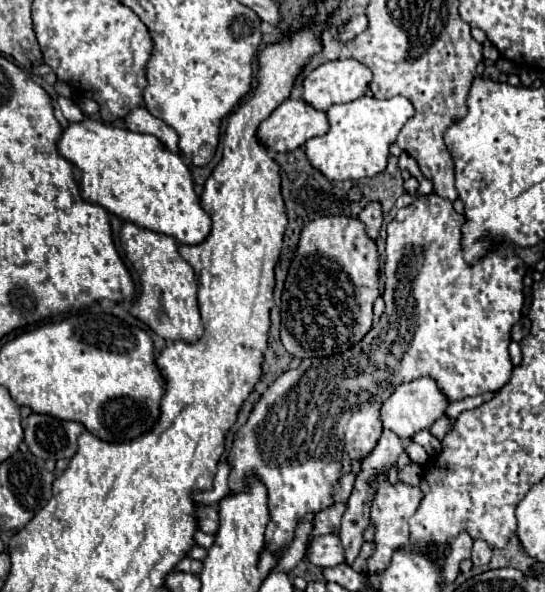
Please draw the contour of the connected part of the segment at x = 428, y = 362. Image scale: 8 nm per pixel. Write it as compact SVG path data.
M430 193L426 197L418 197L412 205L398 209L398 213L394 215L394 219L388 223L386 227L386 263L384 263L384 273L386 273L386 293L382 297L386 297L386 309L378 321L378 325L374 325L360 343L356 343L354 347L350 347L350 351L344 351L340 355L330 355L326 359L302 359L302 363L296 369L288 369L284 371L280 377L274 379L274 383L270 383L270 387L260 395L260 399L256 401L254 409L250 411L248 421L236 431L236 437L232 441L230 447L230 455L226 457L228 465L230 465L230 475L228 475L228 495L234 495L238 491L248 491L248 479L258 479L262 481L262 485L268 491L268 511L270 511L270 521L266 525L266 549L274 555L274 557L282 557L282 553L288 549L288 545L294 539L294 531L296 525L304 519L304 515L308 513L320 513L326 507L334 505L334 485L350 471L354 461L362 461L366 455L370 455L370 451L376 447L380 433L382 433L382 421L380 421L380 405L394 393L394 387L408 383L412 379L418 379L422 375L434 377L440 385L440 389L444 391L444 395L450 401L460 401L464 397L470 395L482 395L488 391L498 391L502 389L508 381L510 381L510 371L512 371L512 363L510 363L510 355L508 355L508 345L510 345L510 329L512 325L520 319L520 311L524 305L524 293L522 293L522 277L526 271L526 265L520 257L514 255L514 251L510 247L494 247L482 261L468 265L462 257L462 249L460 249L460 239L462 239L462 225L464 225L464 215L456 213L452 207L452 201L438 197L436 193Z

